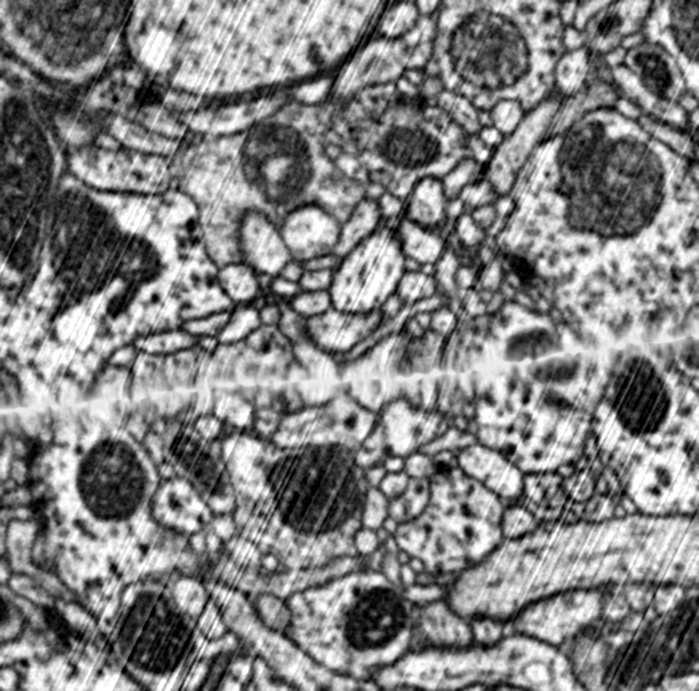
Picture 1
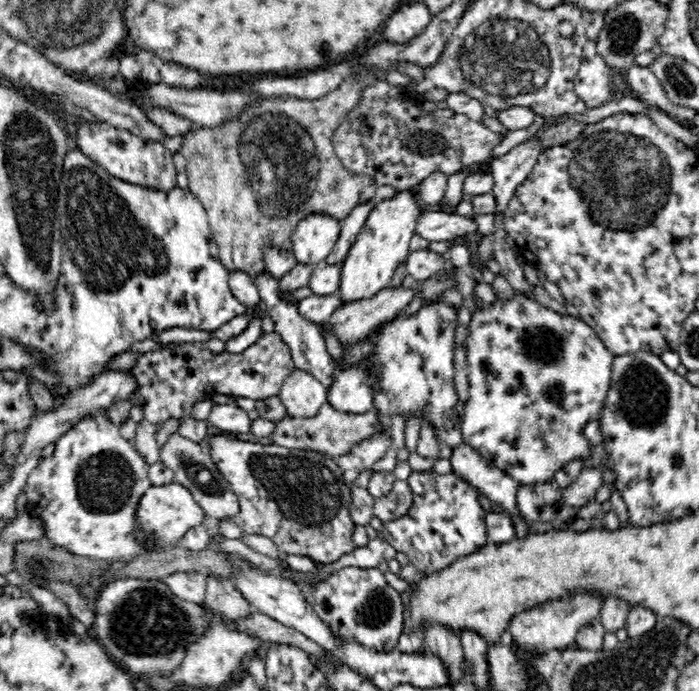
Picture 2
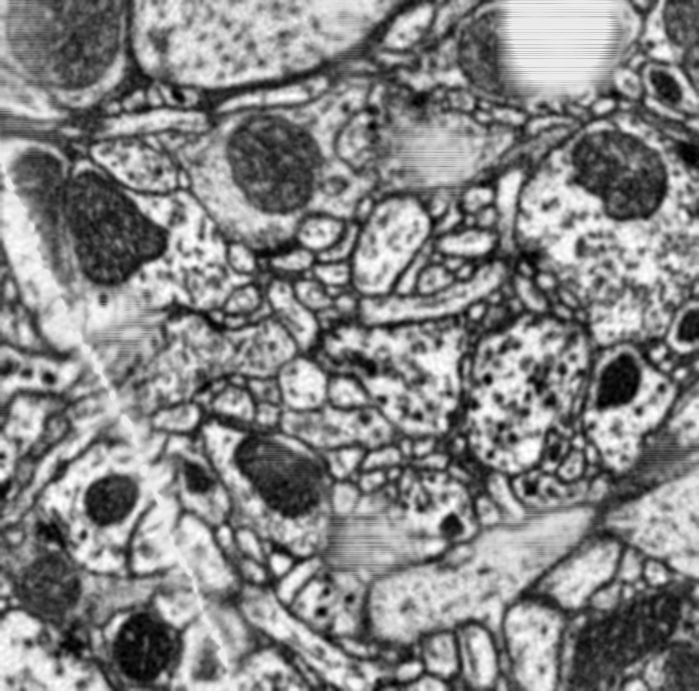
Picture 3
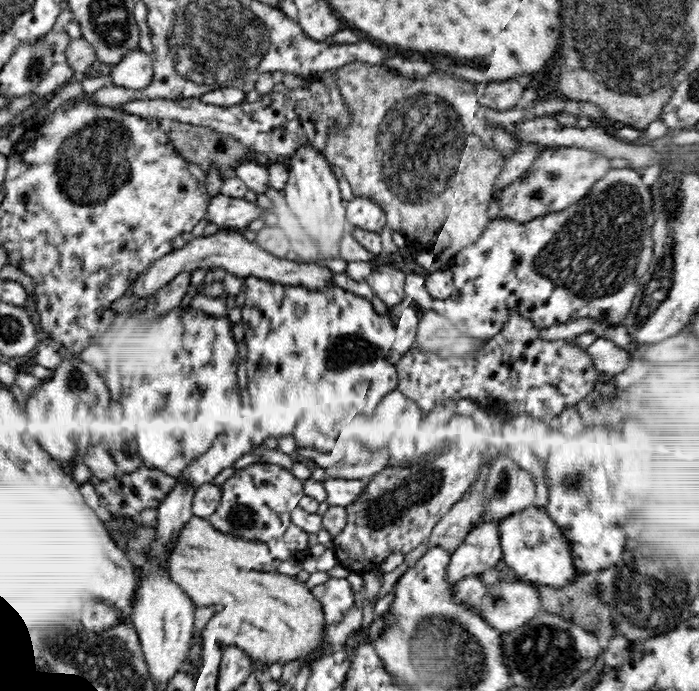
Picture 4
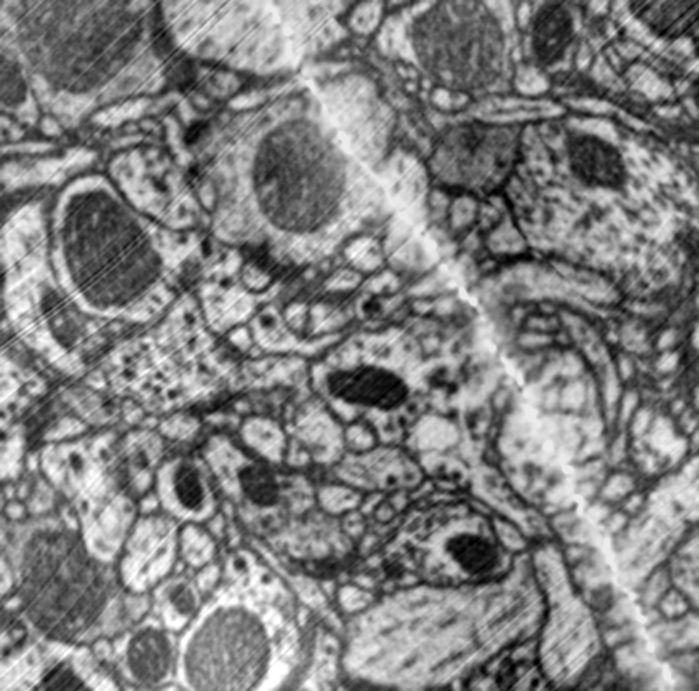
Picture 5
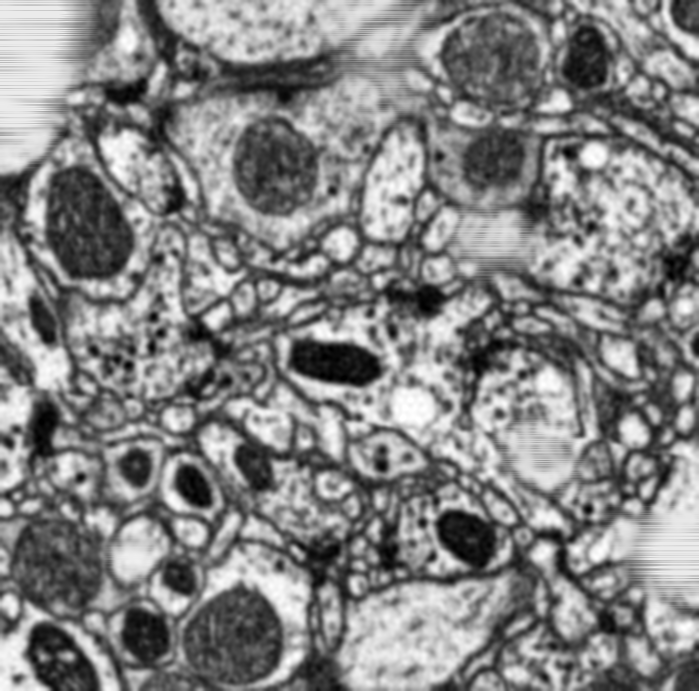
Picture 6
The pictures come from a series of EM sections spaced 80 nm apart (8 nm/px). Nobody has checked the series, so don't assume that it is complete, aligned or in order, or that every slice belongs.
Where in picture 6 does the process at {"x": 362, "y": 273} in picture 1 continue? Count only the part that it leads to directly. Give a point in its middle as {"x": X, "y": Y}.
{"x": 398, "y": 174}

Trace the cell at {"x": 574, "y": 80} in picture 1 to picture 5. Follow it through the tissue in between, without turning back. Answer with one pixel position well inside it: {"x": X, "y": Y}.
{"x": 530, "y": 81}

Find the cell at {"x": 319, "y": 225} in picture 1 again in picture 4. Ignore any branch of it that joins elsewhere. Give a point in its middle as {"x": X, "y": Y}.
{"x": 363, "y": 214}

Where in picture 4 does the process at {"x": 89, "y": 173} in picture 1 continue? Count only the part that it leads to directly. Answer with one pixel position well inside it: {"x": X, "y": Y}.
{"x": 561, "y": 176}

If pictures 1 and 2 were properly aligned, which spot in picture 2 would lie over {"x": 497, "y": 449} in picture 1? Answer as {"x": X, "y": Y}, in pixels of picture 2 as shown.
{"x": 485, "y": 453}

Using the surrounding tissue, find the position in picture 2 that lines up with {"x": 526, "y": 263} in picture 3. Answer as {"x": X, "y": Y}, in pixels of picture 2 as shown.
{"x": 521, "y": 255}

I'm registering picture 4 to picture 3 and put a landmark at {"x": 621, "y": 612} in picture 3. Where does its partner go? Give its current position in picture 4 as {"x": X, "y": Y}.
{"x": 88, "y": 627}

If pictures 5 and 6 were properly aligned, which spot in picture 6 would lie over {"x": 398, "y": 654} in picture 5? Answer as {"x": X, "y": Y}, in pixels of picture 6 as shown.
{"x": 396, "y": 647}

